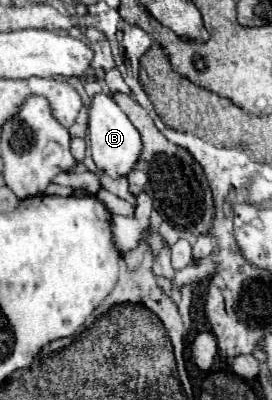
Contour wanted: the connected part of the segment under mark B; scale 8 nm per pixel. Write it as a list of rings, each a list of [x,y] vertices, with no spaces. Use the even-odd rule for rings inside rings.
[[[94,94],[88,108],[88,138],[90,138],[90,154],[98,166],[98,170],[106,172],[112,178],[126,176],[140,158],[142,142],[140,134],[124,114],[124,110],[116,104],[116,100],[108,94]]]

